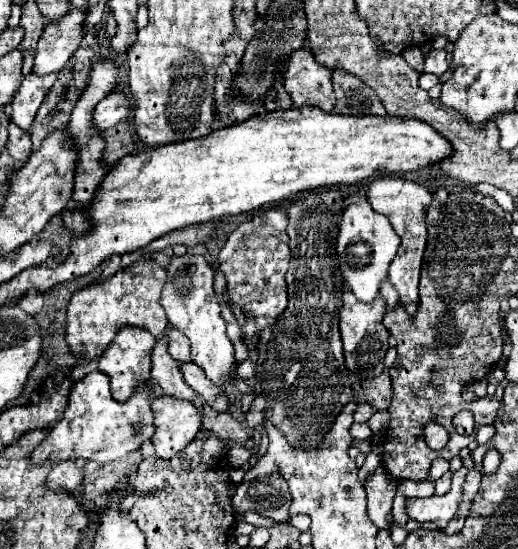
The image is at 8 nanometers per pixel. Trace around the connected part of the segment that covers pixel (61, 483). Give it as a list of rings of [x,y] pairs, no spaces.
[[[70,460],[54,464],[48,474],[48,486],[56,490],[66,488],[68,492],[74,492],[82,484],[82,480],[84,480],[84,470]]]

